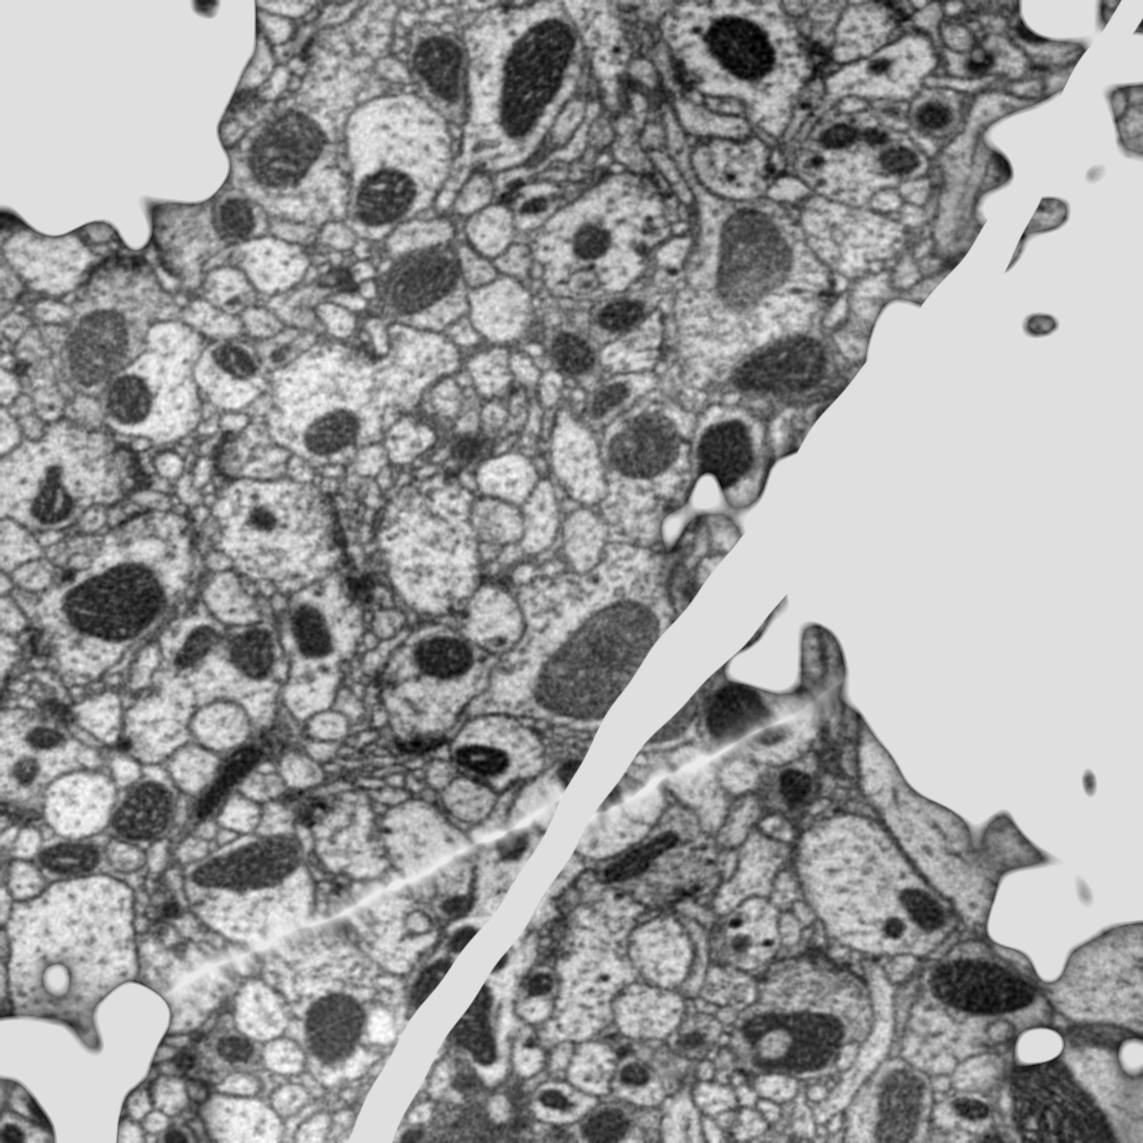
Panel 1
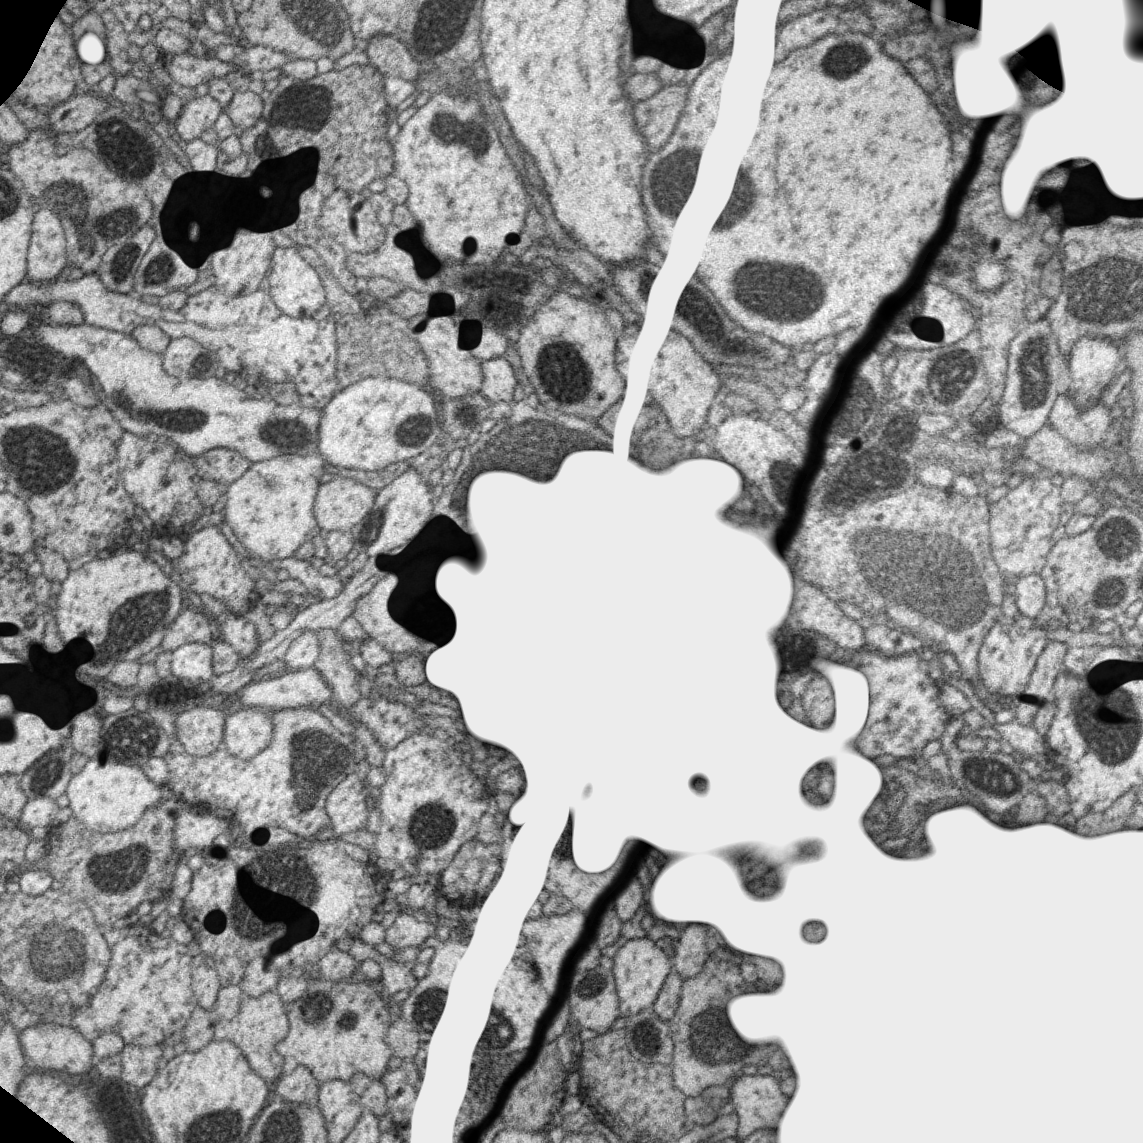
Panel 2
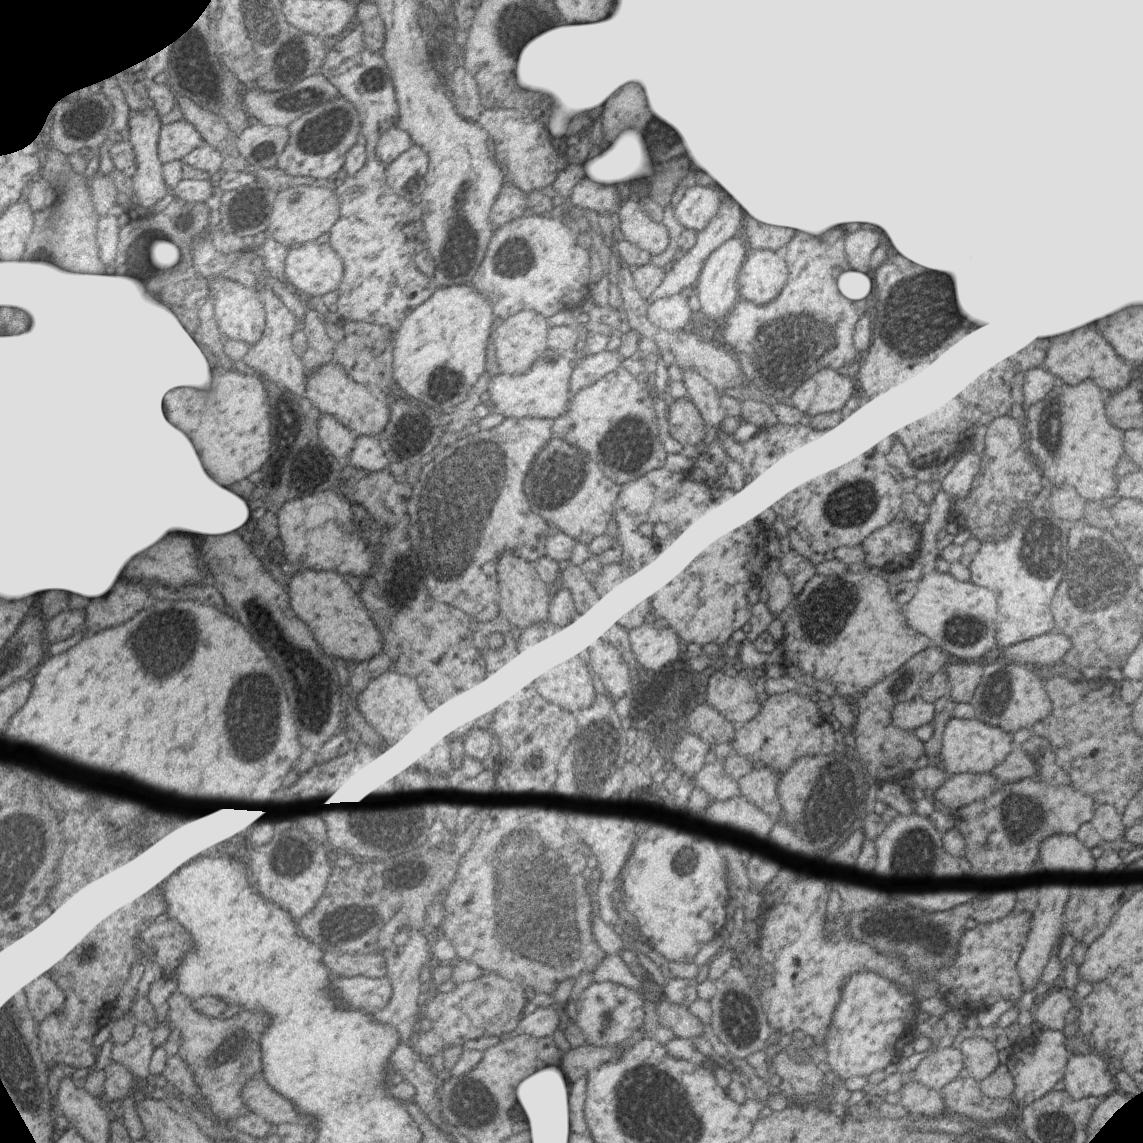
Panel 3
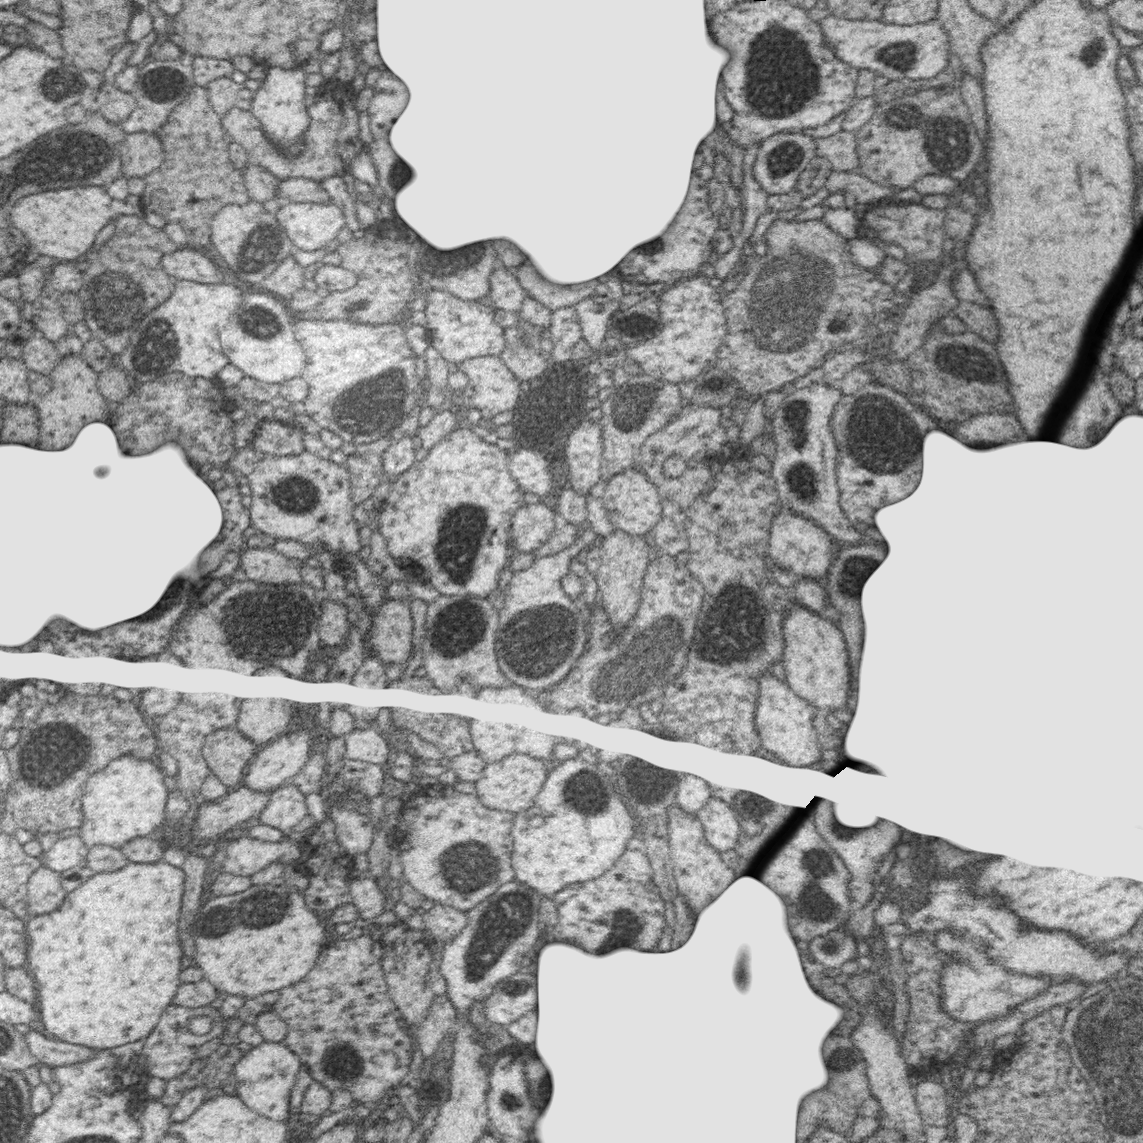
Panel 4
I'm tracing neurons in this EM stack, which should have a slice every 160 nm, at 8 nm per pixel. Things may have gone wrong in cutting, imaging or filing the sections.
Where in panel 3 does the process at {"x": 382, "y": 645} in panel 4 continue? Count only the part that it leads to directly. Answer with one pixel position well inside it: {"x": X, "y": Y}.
{"x": 685, "y": 424}

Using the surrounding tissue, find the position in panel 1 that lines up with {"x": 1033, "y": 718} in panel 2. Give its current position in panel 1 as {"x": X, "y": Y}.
{"x": 701, "y": 114}

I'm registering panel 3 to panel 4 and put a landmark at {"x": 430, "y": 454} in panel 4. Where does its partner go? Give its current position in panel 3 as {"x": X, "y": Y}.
{"x": 753, "y": 605}

